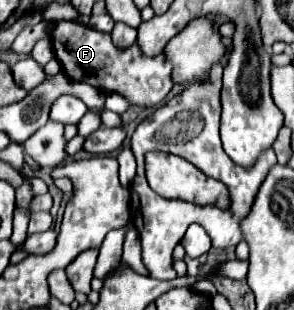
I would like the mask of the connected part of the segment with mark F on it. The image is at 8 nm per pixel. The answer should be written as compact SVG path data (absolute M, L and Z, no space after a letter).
M55 20L51 24L51 44L69 80L87 82L103 94L119 94L127 98L131 106L155 106L171 92L173 80L169 80L169 64L165 64L163 54L155 58L141 56L141 48L137 48L137 44L119 50L113 46L111 34L87 28L79 22Z

